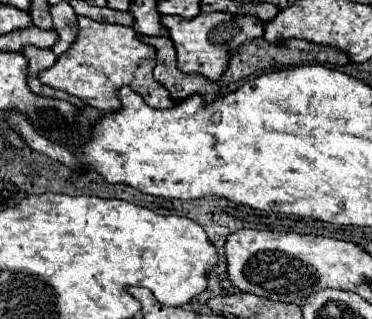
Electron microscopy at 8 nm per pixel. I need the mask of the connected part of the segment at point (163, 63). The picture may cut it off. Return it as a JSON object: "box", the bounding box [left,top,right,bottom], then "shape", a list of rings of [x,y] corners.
{"box":[141,36,219,102],"shape":[[[141,36],[141,40],[157,50],[157,66],[153,70],[155,80],[161,82],[171,98],[175,102],[185,100],[187,96],[199,94],[199,96],[209,96],[219,90],[219,86],[207,78],[201,78],[199,74],[183,74],[177,70],[177,58],[175,58],[175,46],[167,36]]]}

